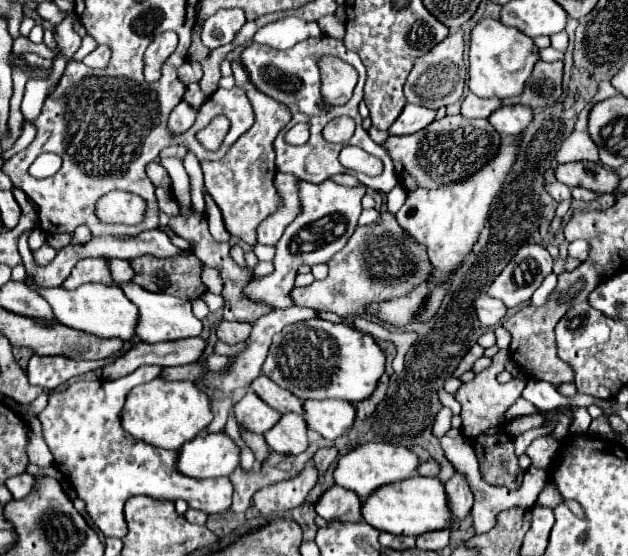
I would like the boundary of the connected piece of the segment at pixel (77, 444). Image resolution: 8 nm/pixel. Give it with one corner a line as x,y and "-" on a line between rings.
141,366
133,374
119,380
69,384
65,392
49,396
47,408
37,416
43,428
43,440
55,458
55,466
71,480
77,496
87,502
87,510
95,526
109,538
123,538
127,534
123,506
127,498
137,494
171,502
181,498
189,504
189,508
203,510
207,514
217,514
231,508
233,484
229,478
187,478
175,470
177,452
159,450
157,446
131,438
123,430
119,412
127,394
133,386
151,382
161,372
163,368
159,366

